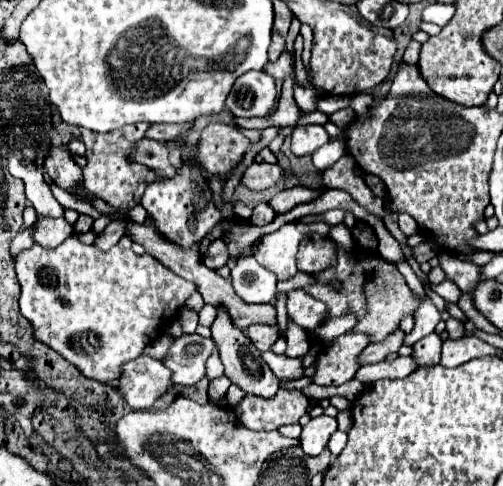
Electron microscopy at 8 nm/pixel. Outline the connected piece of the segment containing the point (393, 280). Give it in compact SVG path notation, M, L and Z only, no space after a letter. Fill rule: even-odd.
M336 246L338 254L338 264L336 268L328 268L320 274L316 274L318 284L306 286L306 292L310 292L314 298L322 300L328 304L330 316L340 316L348 308L356 312L358 324L352 332L362 332L372 338L372 342L384 340L390 332L394 332L400 324L400 318L404 314L412 314L418 306L418 298L410 292L406 286L404 276L398 272L398 268L392 262L386 262L384 258L364 258L362 254L354 252L352 256L346 256L340 246ZM330 282L342 282L342 290L336 292Z

